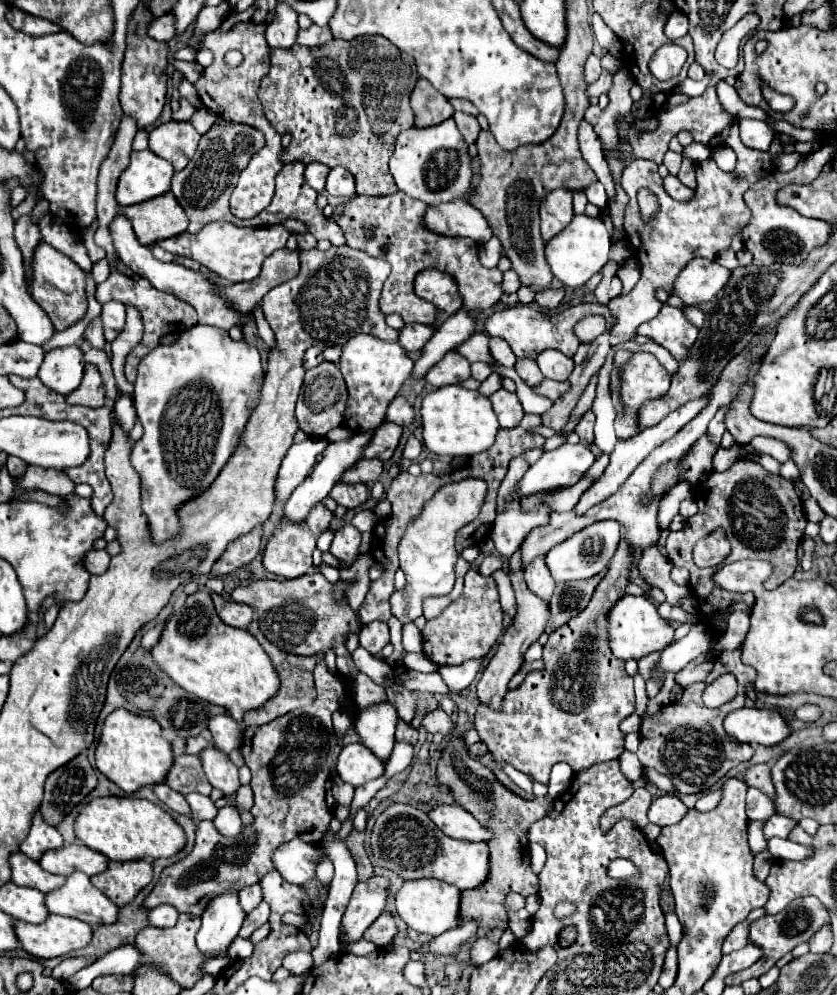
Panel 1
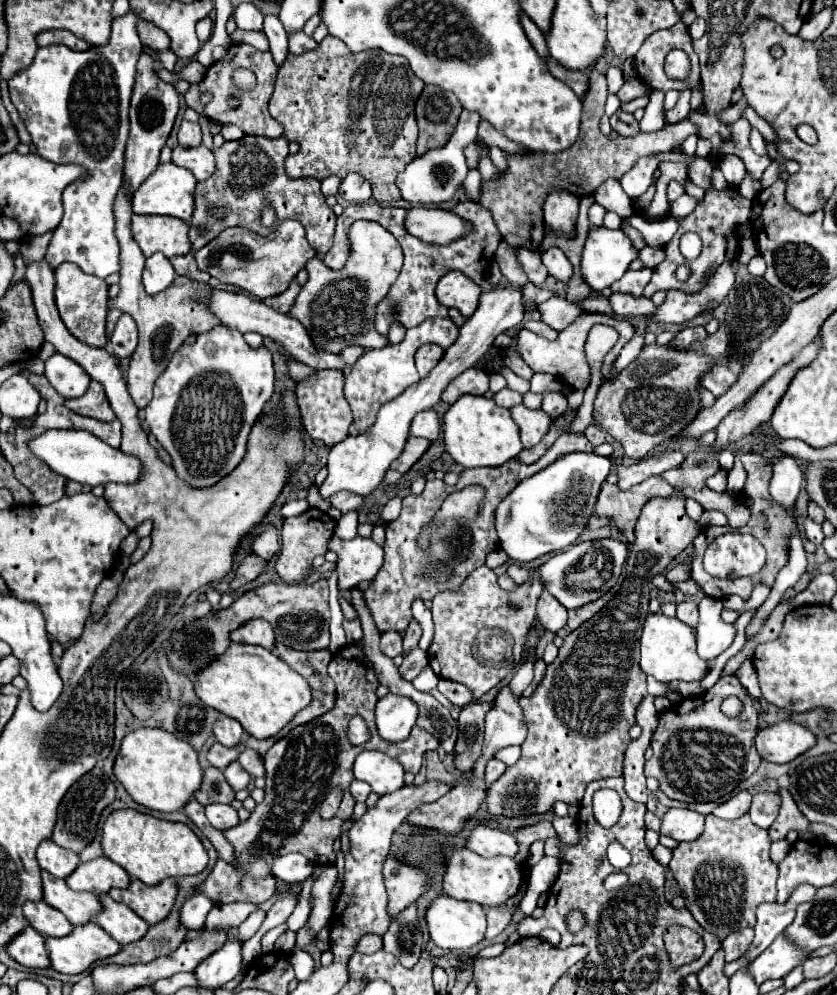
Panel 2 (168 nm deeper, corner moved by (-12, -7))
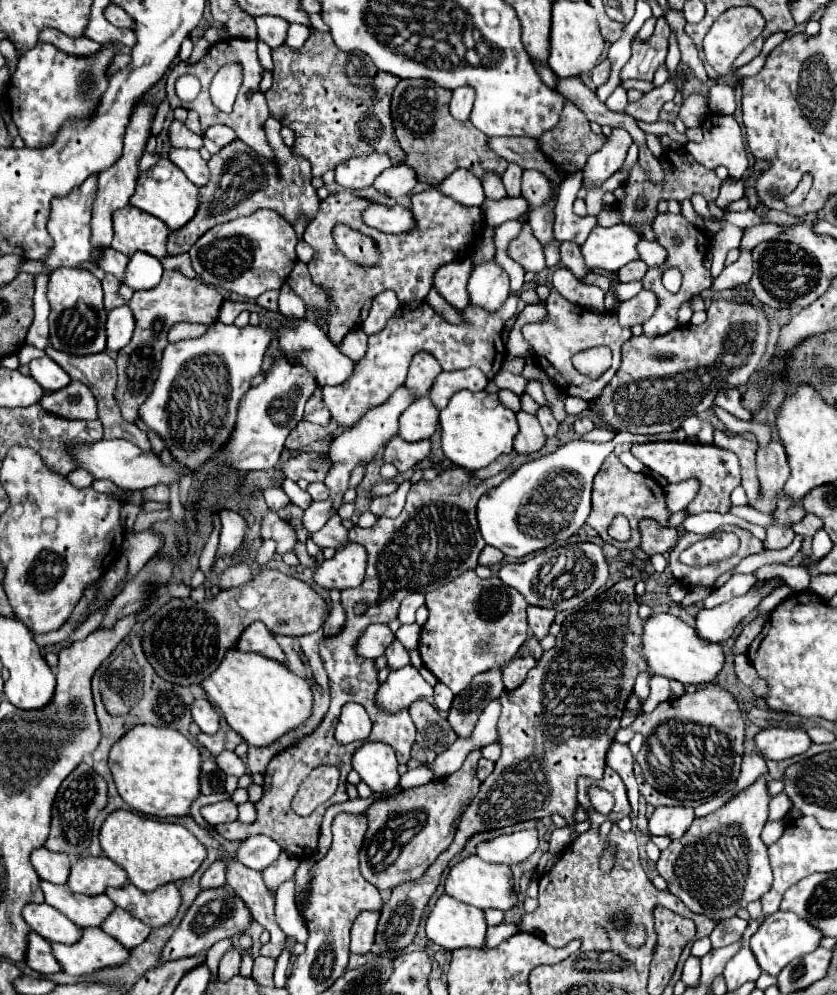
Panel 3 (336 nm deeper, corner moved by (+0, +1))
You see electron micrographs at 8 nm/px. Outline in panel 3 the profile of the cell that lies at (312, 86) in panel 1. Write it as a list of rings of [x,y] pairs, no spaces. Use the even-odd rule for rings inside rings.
[[[312,31],[310,37],[306,39],[306,45],[298,51],[280,45],[278,49],[272,51],[272,59],[274,59],[274,81],[272,87],[266,91],[270,115],[274,115],[282,125],[294,131],[296,143],[292,149],[308,157],[308,161],[312,163],[314,177],[322,177],[328,169],[336,169],[336,165],[346,161],[348,157],[374,151],[390,155],[396,163],[404,161],[404,151],[400,149],[400,145],[396,145],[390,121],[390,95],[400,81],[398,77],[392,77],[390,73],[380,73],[372,65],[370,57],[360,51],[354,53],[340,51],[332,41],[330,33],[322,31]]]

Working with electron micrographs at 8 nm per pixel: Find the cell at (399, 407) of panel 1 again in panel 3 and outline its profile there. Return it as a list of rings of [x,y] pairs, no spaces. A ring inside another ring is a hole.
[[[424,395],[416,399],[402,415],[400,415],[400,437],[404,441],[424,441],[430,439],[438,427],[440,411],[432,405],[430,397]]]

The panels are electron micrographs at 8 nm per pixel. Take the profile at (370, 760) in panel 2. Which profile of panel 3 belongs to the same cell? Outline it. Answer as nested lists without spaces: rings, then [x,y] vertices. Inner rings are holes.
[[[364,743],[354,753],[352,765],[372,791],[394,789],[400,781],[394,749],[386,743]]]

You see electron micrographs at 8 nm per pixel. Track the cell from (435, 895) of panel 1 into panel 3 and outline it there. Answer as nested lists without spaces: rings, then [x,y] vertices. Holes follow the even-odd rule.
[[[442,895],[438,899],[438,903],[434,905],[432,913],[428,915],[426,921],[426,935],[430,941],[434,941],[436,945],[440,945],[446,951],[454,951],[454,949],[482,949],[486,945],[486,919],[484,919],[484,911],[466,905],[450,895]]]

